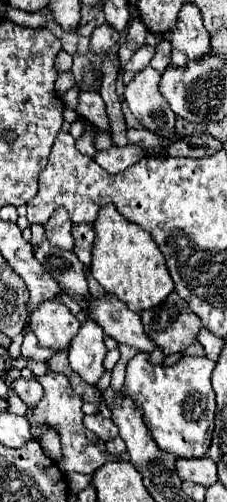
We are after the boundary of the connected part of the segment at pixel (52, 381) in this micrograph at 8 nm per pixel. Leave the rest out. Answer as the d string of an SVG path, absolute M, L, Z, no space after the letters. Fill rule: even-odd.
M49 371L45 377L39 377L39 383L43 385L43 399L37 403L37 407L33 411L27 411L27 419L29 419L31 433L34 440L39 440L42 436L42 425L49 423L53 425L59 435L61 435L61 445L63 445L63 459L57 463L59 469L69 475L69 473L87 473L93 475L95 469L99 469L103 463L107 463L107 451L105 451L105 443L91 431L87 431L83 427L83 417L85 413L81 411L81 397L75 395L71 391L71 385L67 381L65 375Z

